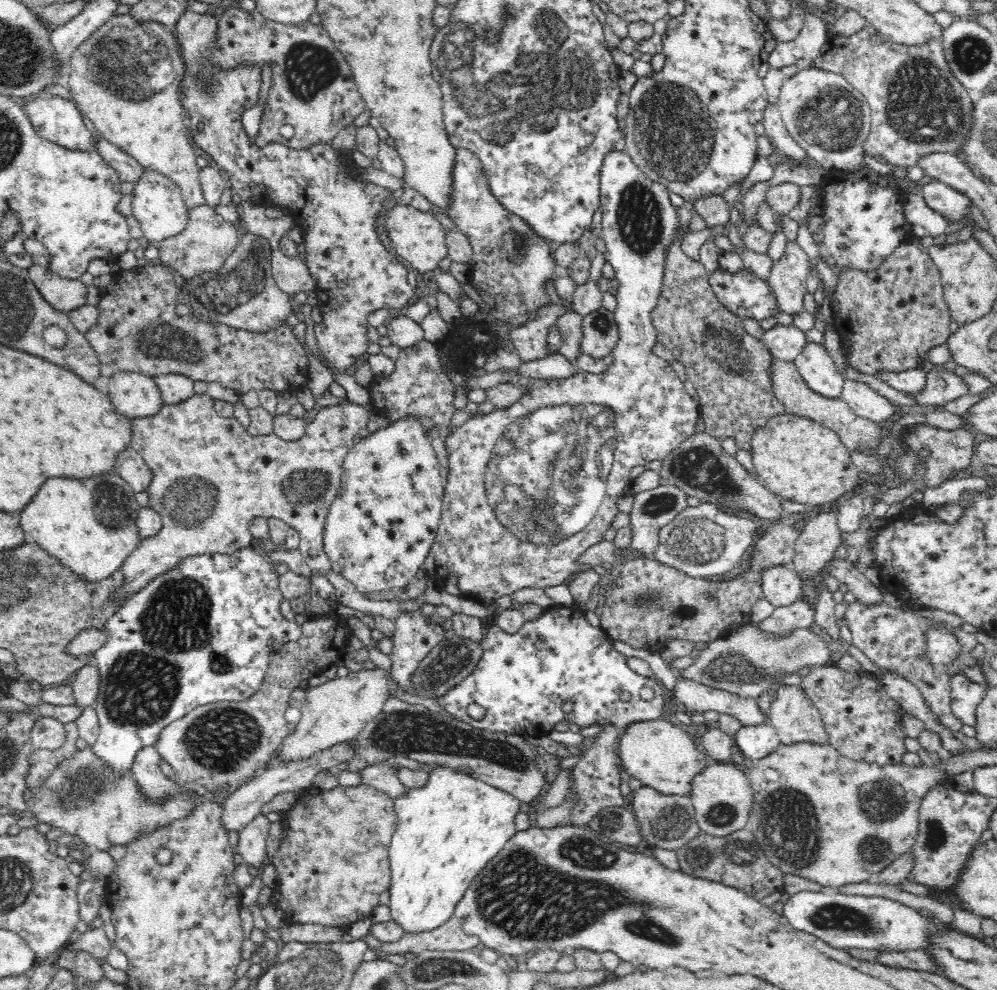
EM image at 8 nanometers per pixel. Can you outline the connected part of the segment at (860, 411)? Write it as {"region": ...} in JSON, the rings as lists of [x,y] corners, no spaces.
{"region":[[[846,379],[841,399],[856,415],[875,423],[886,422],[896,412],[896,407],[886,397],[859,381]]]}

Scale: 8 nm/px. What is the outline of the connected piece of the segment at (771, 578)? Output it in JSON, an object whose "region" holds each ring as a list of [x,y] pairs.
{"region":[[[790,566],[766,567],[760,580],[763,596],[774,607],[788,606],[801,598],[803,580]]]}

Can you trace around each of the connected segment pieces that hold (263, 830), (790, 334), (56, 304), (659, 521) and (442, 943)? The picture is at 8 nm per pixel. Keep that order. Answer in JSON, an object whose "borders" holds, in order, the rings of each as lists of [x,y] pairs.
{"borders":[[[[259,814],[249,822],[239,834],[236,853],[243,858],[243,866],[253,866],[256,870],[264,867],[266,860],[266,840],[268,838],[270,822],[266,815]]],[[[776,325],[763,332],[762,341],[779,360],[794,363],[806,346],[806,333],[794,325]]],[[[33,239],[26,242],[25,250],[32,258],[32,266],[27,269],[29,278],[35,282],[42,297],[56,311],[68,313],[80,306],[88,305],[86,286],[80,279],[62,279],[49,270],[51,257],[44,245]]],[[[672,484],[638,492],[634,495],[634,508],[630,513],[634,554],[651,557],[659,530],[672,522],[688,507],[688,495],[682,488]]],[[[453,916],[440,928],[420,934],[403,934],[400,940],[381,944],[373,949],[376,958],[386,959],[388,956],[407,956],[422,954],[422,952],[460,952],[480,946],[480,939],[466,934],[460,921]]]]}

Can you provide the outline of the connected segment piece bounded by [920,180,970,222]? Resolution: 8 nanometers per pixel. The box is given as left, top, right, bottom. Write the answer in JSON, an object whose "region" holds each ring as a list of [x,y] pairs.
{"region":[[[938,180],[924,185],[920,194],[932,210],[946,215],[951,222],[960,220],[966,209],[969,212],[968,196]]]}

